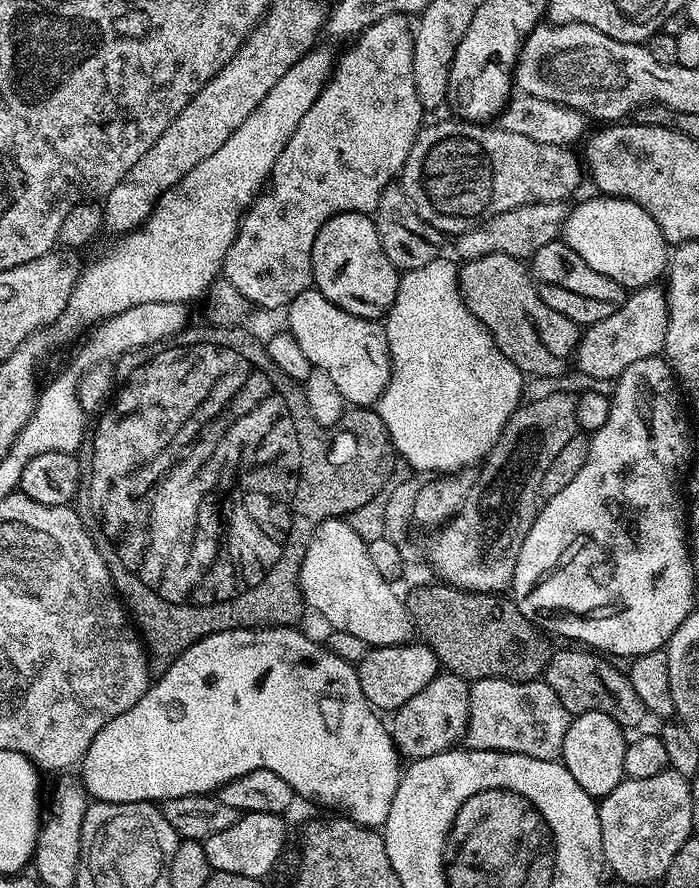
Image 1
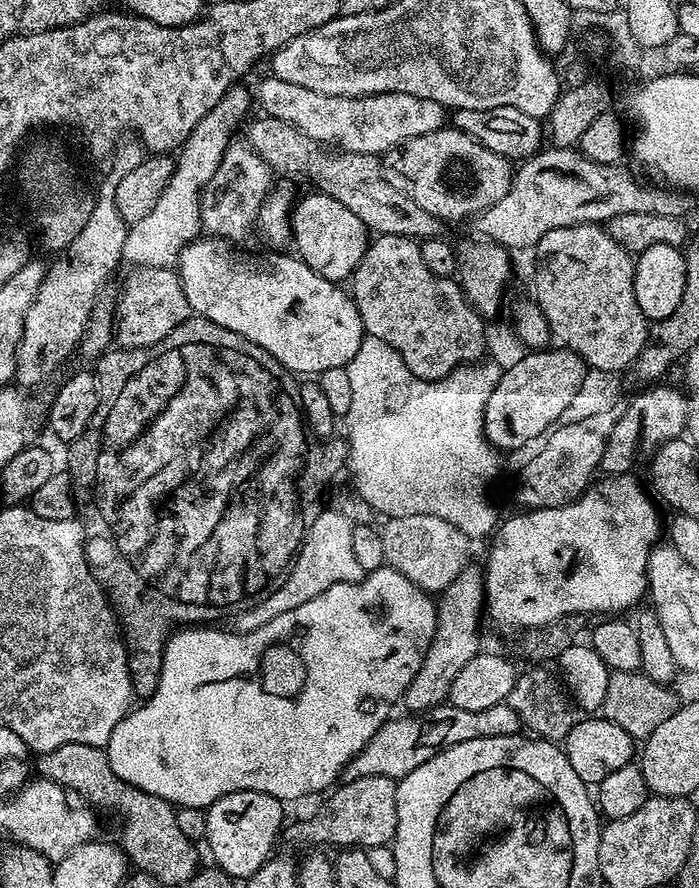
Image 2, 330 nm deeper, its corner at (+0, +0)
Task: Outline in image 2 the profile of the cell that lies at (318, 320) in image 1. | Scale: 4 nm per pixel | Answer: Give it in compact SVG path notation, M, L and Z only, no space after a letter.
M197 238L180 251L180 281L193 313L254 342L293 374L319 374L331 368L347 368L366 335L351 295L345 289L343 292L337 281L322 278L322 274L310 270L295 255L280 256L284 254L272 250L269 256L255 256L236 247L240 246L233 246L223 238Z

